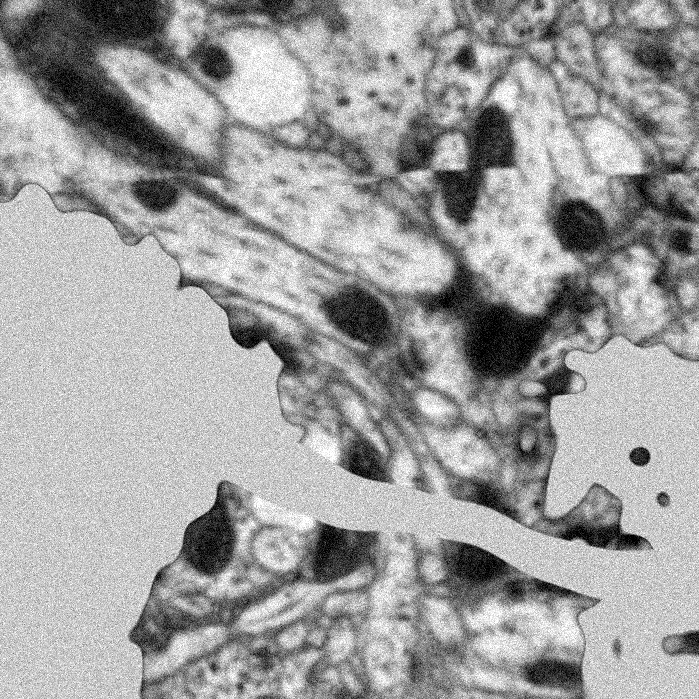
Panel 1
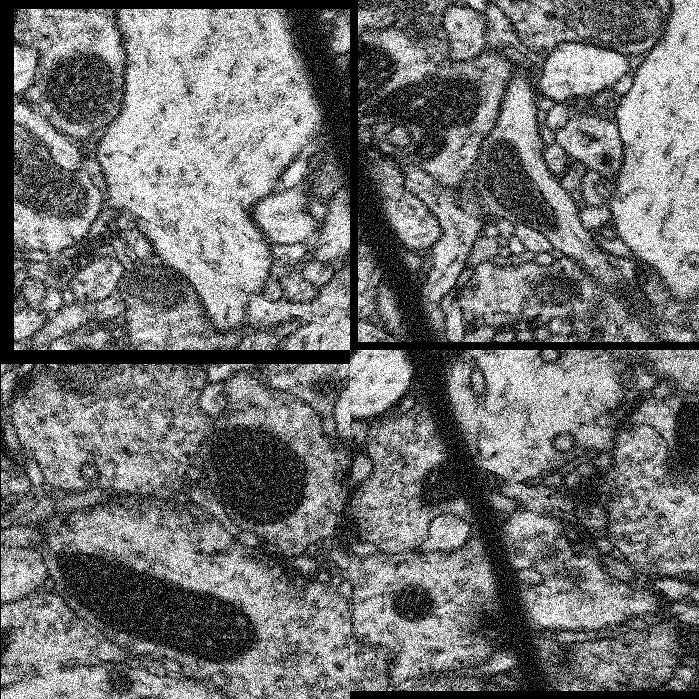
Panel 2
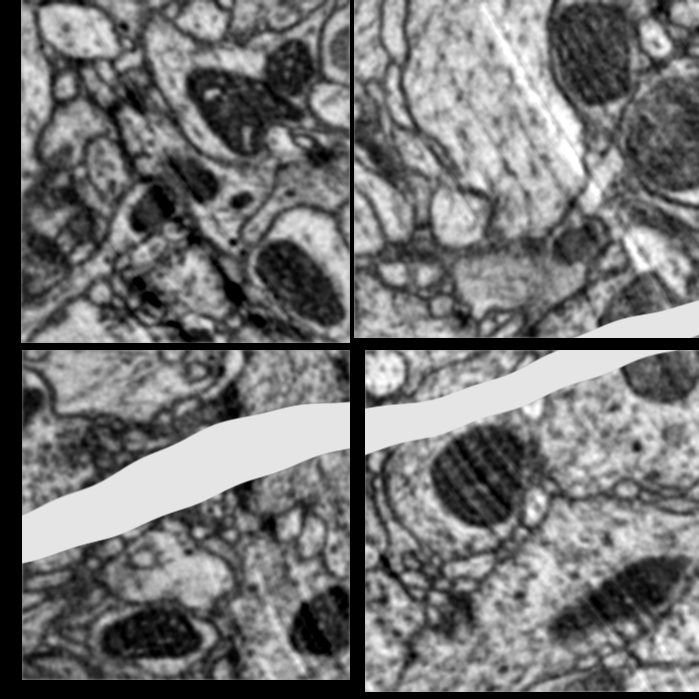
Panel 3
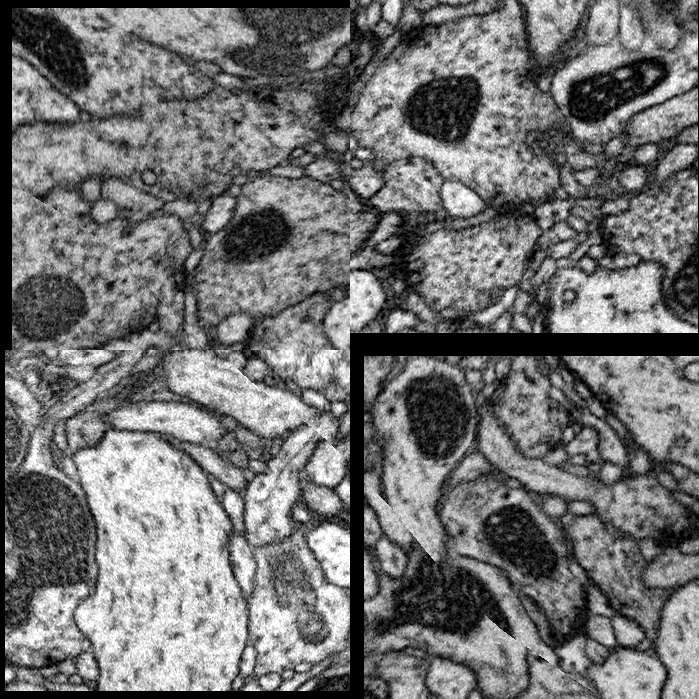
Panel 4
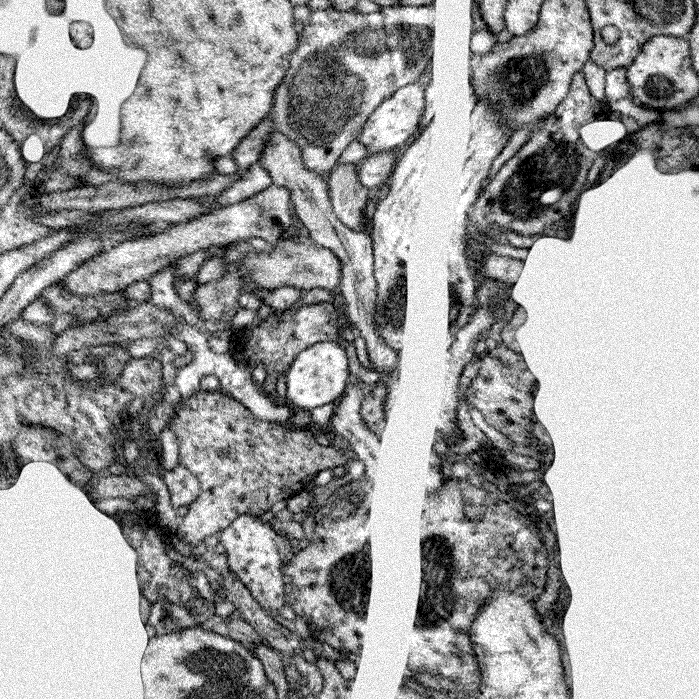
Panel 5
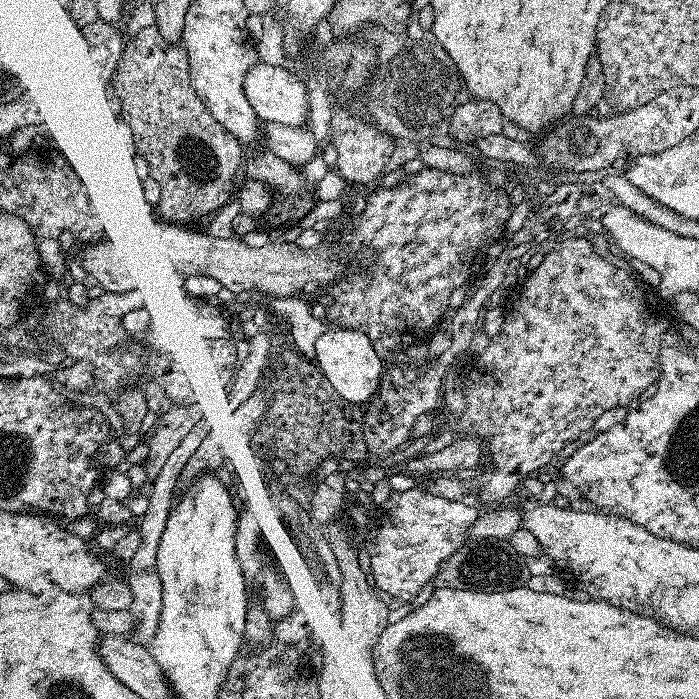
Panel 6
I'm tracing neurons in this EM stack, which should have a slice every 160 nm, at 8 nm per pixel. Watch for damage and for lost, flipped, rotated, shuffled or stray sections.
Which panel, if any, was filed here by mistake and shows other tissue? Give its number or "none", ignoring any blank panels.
1

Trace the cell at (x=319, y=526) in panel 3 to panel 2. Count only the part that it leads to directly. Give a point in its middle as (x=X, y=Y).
(x=448, y=534)

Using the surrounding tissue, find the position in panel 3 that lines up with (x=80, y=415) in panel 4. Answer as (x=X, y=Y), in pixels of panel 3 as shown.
(x=573, y=189)

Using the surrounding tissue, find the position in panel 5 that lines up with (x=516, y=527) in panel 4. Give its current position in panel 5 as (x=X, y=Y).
(x=531, y=207)

